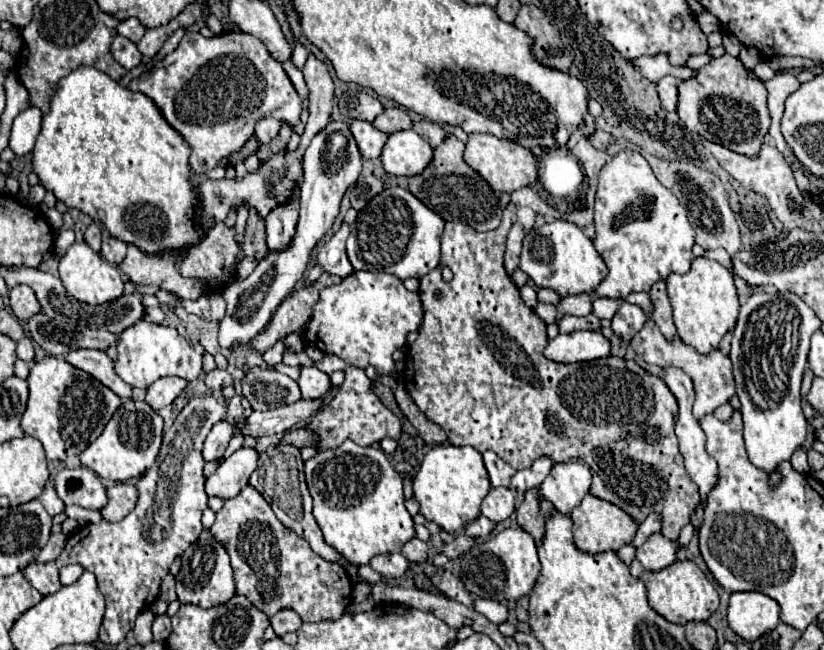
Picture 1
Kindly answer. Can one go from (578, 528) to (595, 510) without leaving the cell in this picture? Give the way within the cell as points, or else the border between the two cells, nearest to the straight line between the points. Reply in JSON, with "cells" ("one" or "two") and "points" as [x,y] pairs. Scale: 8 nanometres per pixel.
{"cells":"one","points":[[587,532]]}

